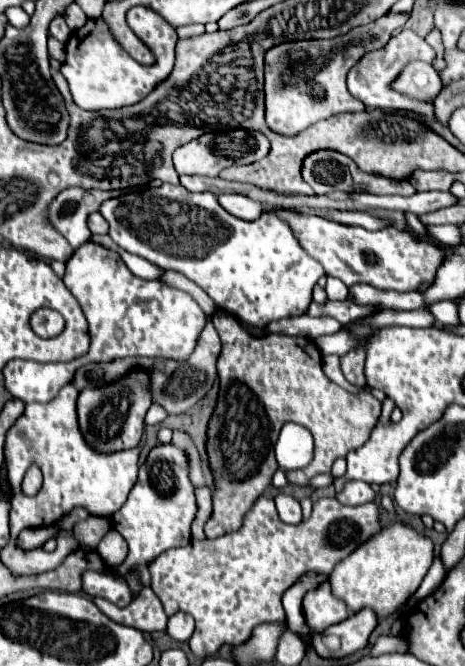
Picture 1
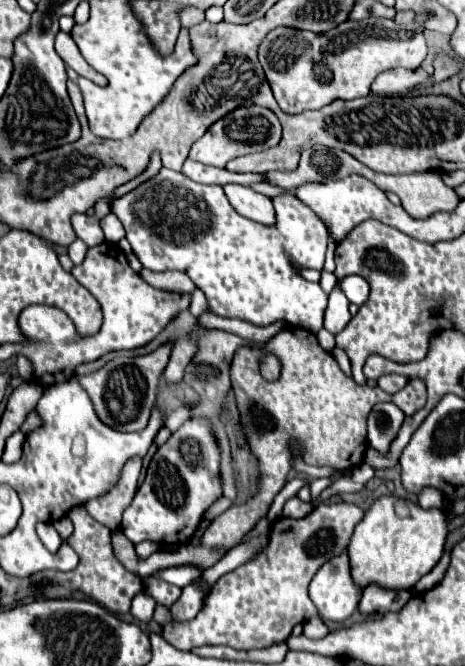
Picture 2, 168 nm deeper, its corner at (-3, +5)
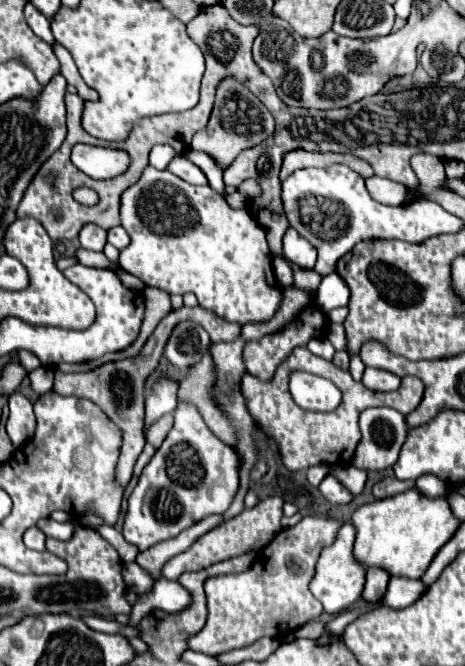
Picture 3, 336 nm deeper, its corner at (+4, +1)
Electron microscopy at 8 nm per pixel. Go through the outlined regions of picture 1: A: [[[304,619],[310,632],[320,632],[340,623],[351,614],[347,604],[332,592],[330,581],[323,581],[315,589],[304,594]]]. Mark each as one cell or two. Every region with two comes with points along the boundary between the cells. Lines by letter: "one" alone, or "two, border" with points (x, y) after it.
A: one

